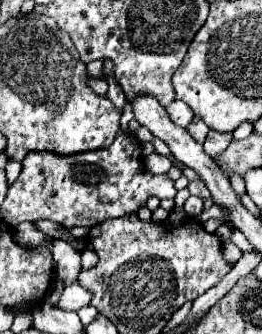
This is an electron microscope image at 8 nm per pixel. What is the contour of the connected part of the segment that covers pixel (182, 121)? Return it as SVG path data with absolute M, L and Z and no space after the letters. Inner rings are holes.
M173 101L173 103L169 103L169 105L167 105L167 113L169 113L171 121L173 121L175 125L181 125L181 127L189 125L191 119L193 119L193 111L189 111L189 105L185 105L183 101Z

